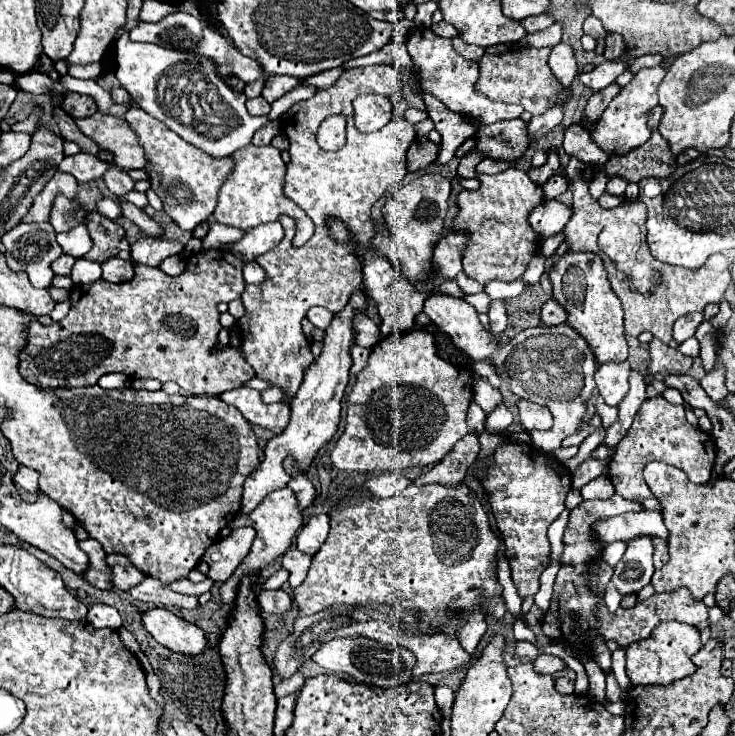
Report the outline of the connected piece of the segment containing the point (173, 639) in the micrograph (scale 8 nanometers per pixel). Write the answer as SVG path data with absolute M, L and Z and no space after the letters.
M165 608L147 610L143 614L143 624L159 644L179 654L199 656L209 646L209 640L199 626L185 622Z

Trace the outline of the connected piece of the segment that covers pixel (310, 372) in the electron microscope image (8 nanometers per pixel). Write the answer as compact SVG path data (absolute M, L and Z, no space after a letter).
M359 288L355 294L351 294L347 306L333 316L331 326L325 328L323 350L315 358L315 362L303 372L303 384L299 386L297 394L291 400L291 420L289 420L289 426L285 428L283 434L279 434L279 436L275 436L273 440L267 442L265 460L259 464L259 468L245 482L243 504L241 504L241 512L243 514L251 512L269 492L287 486L289 474L283 470L283 460L287 456L293 456L297 460L297 466L303 472L307 472L307 468L311 466L317 450L321 446L325 446L331 440L331 436L335 434L335 430L339 426L341 398L343 398L343 390L347 386L349 368L351 368L349 348L355 344L353 318L355 318L357 312L367 312L367 302L369 302L369 298L367 298L365 290Z

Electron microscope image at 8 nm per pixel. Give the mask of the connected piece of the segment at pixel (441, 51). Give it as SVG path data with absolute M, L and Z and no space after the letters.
M415 28L407 40L407 50L409 50L409 56L421 68L421 76L423 76L421 86L429 94L439 98L449 110L463 114L463 116L471 116L475 122L481 122L481 124L495 124L495 122L503 122L503 120L513 120L523 114L523 106L491 102L487 96L479 94L475 90L475 82L479 78L479 64L475 60L465 60L463 56L459 56L455 52L451 40L437 36L431 28Z

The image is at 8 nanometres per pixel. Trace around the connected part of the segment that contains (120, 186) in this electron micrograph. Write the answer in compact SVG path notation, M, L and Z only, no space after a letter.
M113 166L105 172L103 180L105 180L109 192L115 194L115 196L123 196L123 194L127 194L129 190L133 190L133 186L135 186L135 180L133 180L125 170L113 168Z

